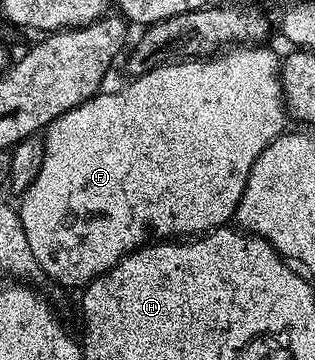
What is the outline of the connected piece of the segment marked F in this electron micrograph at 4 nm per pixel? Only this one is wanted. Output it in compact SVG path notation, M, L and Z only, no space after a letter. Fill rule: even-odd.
M262 44L231 47L222 55L184 59L170 65L162 65L145 75L128 80L128 85L116 93L99 92L97 96L81 103L81 107L65 111L65 115L61 115L47 126L41 171L26 193L22 194L20 201L23 202L18 202L17 212L25 227L25 239L29 239L29 251L33 251L33 259L37 259L44 274L47 272L59 284L56 286L86 287L94 277L107 273L121 258L128 257L142 245L160 239L190 239L196 235L210 233L213 229L222 229L234 218L241 203L241 195L245 191L245 183L249 179L249 171L253 163L257 163L257 155L261 155L261 151L265 151L269 142L284 132L286 125L283 124L289 121L283 100L280 54L263 48L267 47Z

